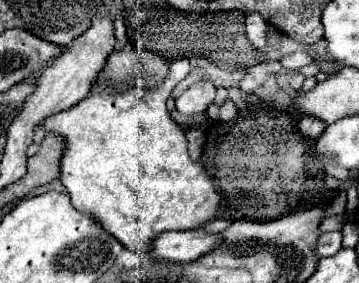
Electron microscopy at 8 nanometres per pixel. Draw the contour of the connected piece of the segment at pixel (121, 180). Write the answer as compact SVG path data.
M175 59L169 63L169 75L157 87L147 91L141 87L129 87L115 93L103 89L97 95L87 95L71 109L47 117L39 125L47 133L57 133L65 141L59 179L71 195L73 207L83 215L91 215L107 233L111 233L133 253L145 255L151 239L157 233L173 229L197 229L211 221L217 213L219 195L203 165L189 157L185 131L171 119L165 107L173 87L187 75L189 59Z

